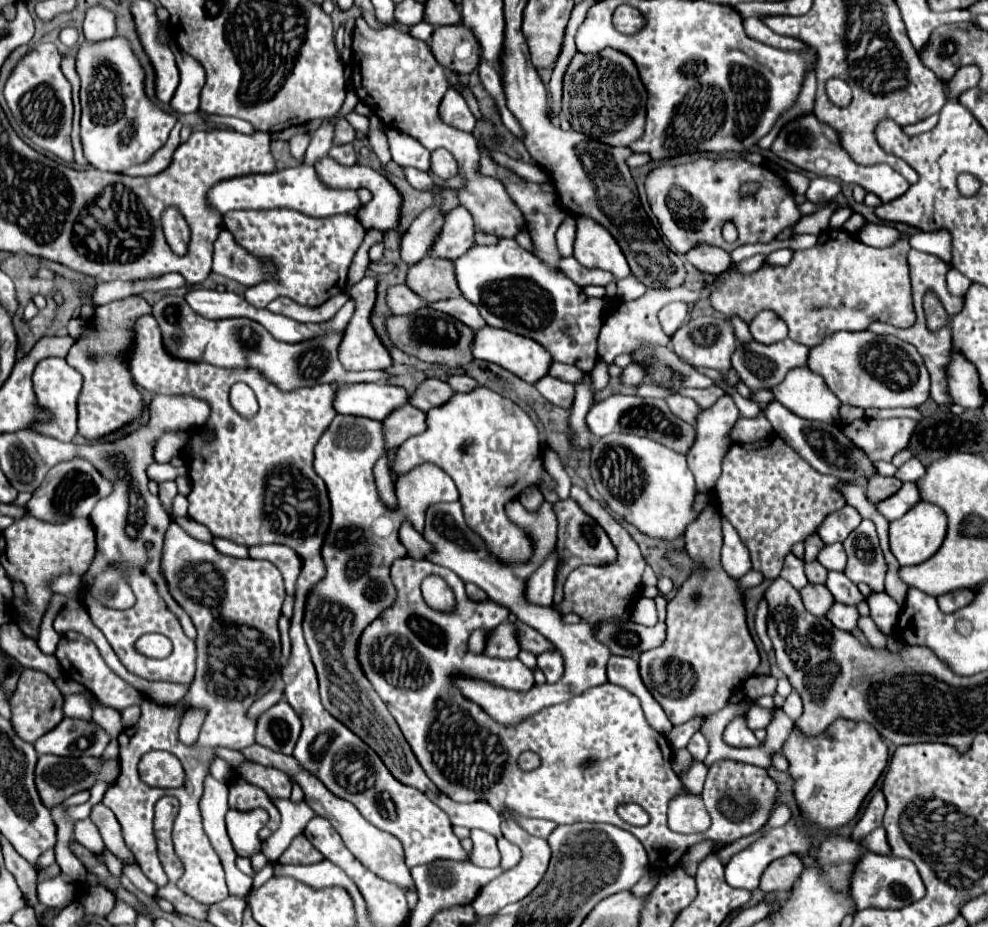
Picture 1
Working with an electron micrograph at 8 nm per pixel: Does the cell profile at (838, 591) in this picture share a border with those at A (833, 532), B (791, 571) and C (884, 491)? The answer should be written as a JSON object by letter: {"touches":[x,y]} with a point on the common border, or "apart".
{"A":"apart","B":"apart","C":"apart"}

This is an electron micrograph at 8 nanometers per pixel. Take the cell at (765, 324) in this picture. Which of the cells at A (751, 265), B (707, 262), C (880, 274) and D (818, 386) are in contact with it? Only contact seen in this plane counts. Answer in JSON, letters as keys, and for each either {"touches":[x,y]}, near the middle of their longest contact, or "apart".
{"A":"apart","B":"apart","C":{"touches":[777,315]},"D":"apart"}

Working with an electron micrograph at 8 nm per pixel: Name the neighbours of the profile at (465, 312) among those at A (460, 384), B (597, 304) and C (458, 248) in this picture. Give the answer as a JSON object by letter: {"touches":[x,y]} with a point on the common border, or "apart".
{"A":"apart","B":{"touches":[475,307]},"C":"apart"}

